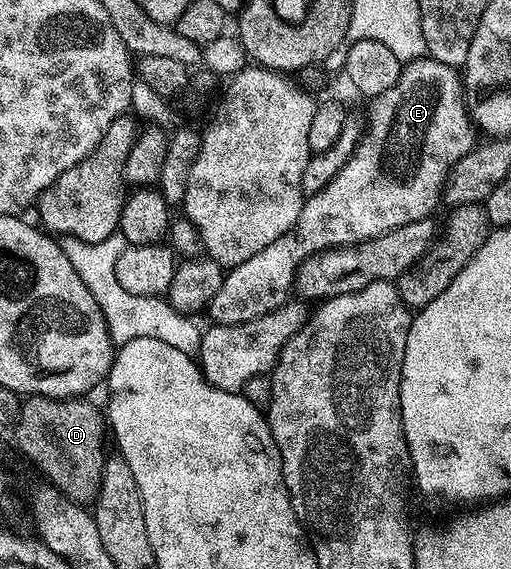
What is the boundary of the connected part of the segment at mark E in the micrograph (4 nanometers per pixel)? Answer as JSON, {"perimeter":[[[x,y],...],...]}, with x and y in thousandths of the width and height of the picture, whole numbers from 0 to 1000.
{"perimeter":[[[840,100],[812,104],[808,111],[789,116],[783,135],[775,142],[775,149],[767,149],[767,156],[759,156],[753,163],[730,169],[724,192],[724,216],[720,209],[720,225],[714,228],[712,239],[703,246],[699,262],[693,264],[693,274],[673,290],[673,297],[665,301],[642,322],[642,325],[626,339],[605,344],[591,359],[591,373],[579,388],[579,395],[564,409],[556,409],[548,417],[540,417],[540,424],[532,424],[532,431],[524,431],[524,438],[509,438],[509,445],[501,445],[501,452],[485,452],[485,459],[477,459],[470,466],[448,471],[440,478],[434,499],[431,501],[431,515],[423,515],[423,522],[415,522],[407,541],[407,552],[413,554],[417,566],[427,571],[462,571],[464,568],[483,568],[501,557],[517,557],[517,550],[532,550],[540,541],[552,540],[569,524],[575,511],[575,485],[599,455],[609,455],[630,441],[644,441],[656,436],[691,434],[695,427],[710,427],[722,420],[744,417],[751,409],[759,409],[767,402],[775,402],[783,395],[798,395],[806,388],[822,388],[836,383],[843,376],[841,369],[849,360],[857,360],[865,325],[873,320],[877,304],[885,297],[885,290],[892,290],[892,283],[900,283],[900,276],[908,276],[932,255],[930,228],[920,214],[920,197],[912,193],[912,178],[908,172],[908,146],[900,137],[898,127],[890,120],[869,114],[861,107]]]}

